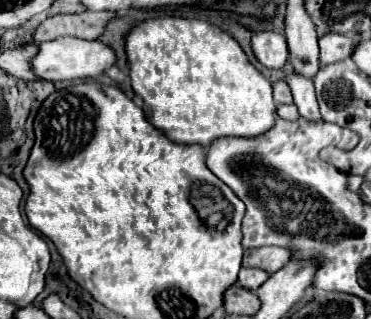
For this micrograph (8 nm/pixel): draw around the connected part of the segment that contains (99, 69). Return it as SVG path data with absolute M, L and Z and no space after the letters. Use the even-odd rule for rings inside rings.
M57 38L51 42L39 44L39 54L33 58L31 66L35 74L41 80L51 80L51 82L79 82L79 80L95 80L97 76L103 76L111 66L117 64L117 56L111 46L107 46L101 40L83 40L83 38Z

